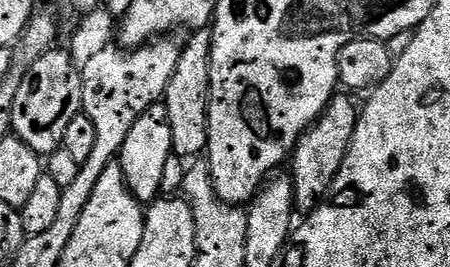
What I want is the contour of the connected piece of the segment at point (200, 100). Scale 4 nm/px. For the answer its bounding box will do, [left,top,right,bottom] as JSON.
[164,29,212,157]

